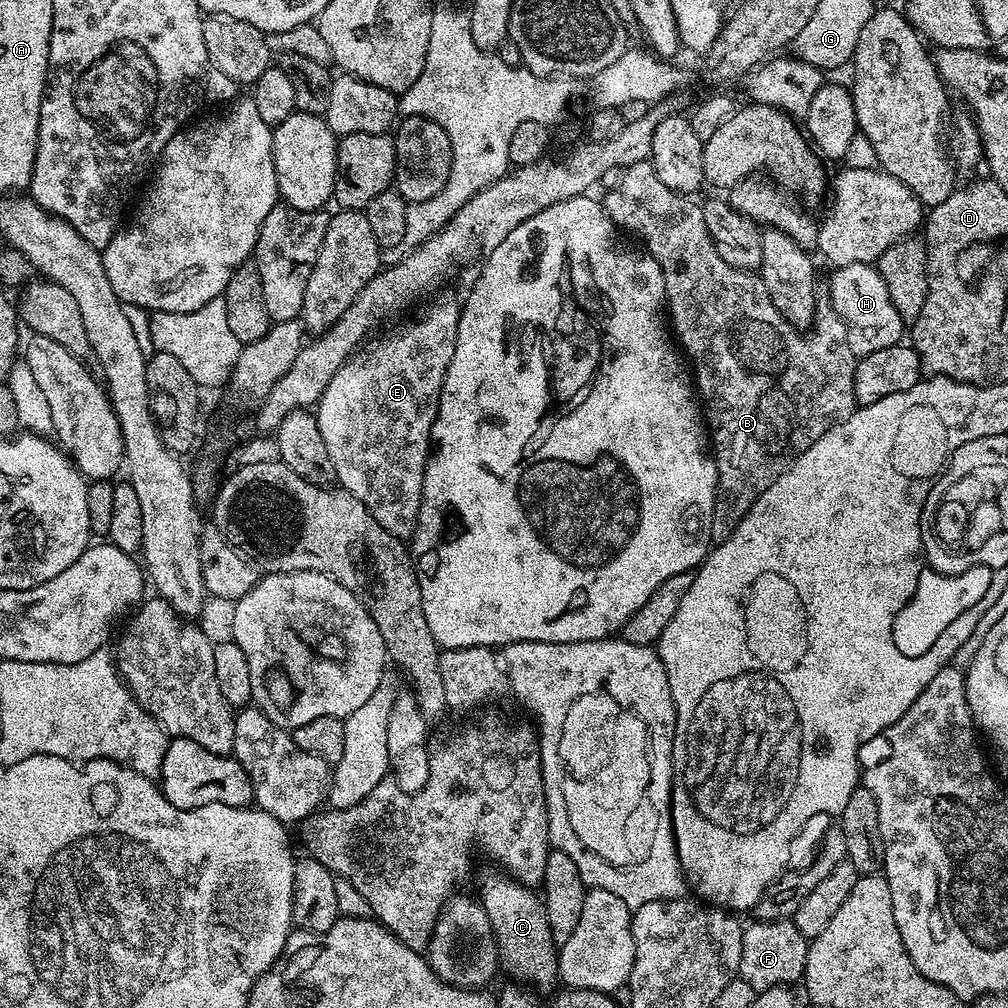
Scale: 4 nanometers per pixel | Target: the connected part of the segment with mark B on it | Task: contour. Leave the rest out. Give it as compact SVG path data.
M648 160L638 162L634 166L623 169L619 176L620 181L605 196L602 196L604 212L614 221L616 227L627 233L629 237L641 236L645 244L643 244L643 247L648 255L656 259L662 270L666 312L670 317L675 339L690 361L690 368L694 373L694 387L702 401L703 411L706 413L706 427L710 433L710 448L716 457L716 479L718 481L718 492L722 498L717 499L716 508L712 512L712 539L719 542L732 533L736 523L746 515L754 501L787 470L788 465L801 452L805 452L811 444L818 442L818 438L822 438L822 434L826 434L826 430L831 428L828 427L828 420L808 420L808 412L804 412L804 408L800 408L800 404L804 404L804 392L800 392L800 388L796 388L796 384L792 384L792 380L796 380L796 376L792 376L792 325L786 322L786 318L782 318L782 314L774 306L774 302L759 275L756 272L743 272L740 268L730 266L730 262L726 262L721 258L718 250L714 250L714 242L706 230L706 222L698 218L698 204L692 201L695 199L670 190L670 186L664 185L662 178L658 178L651 162Z

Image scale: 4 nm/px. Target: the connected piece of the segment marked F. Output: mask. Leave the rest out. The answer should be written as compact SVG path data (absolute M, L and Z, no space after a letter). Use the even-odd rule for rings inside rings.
M791 919L760 920L744 928L739 979L749 984L755 992L767 988L792 986L803 977L809 941Z

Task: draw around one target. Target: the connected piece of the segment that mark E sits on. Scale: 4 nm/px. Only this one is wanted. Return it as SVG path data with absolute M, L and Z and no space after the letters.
M444 300L441 304L434 305L421 320L416 320L413 324L408 324L405 328L398 329L393 336L388 336L381 344L374 345L361 360L353 359L351 362L343 364L338 370L338 374L334 374L334 378L330 378L330 386L326 386L326 390L320 396L314 408L318 430L322 430L322 440L326 442L326 450L330 453L335 483L339 487L345 488L350 494L354 494L354 498L358 498L358 502L362 502L362 506L366 506L366 510L370 510L370 514L374 514L374 518L378 518L381 526L386 530L390 530L390 534L394 534L399 540L407 541L415 533L416 525L418 524L424 471L428 465L429 455L434 447L432 427L438 414L442 382L446 378L446 370L450 366L450 358L454 358L454 342L458 342L460 310L461 305L457 301L455 304L452 300Z

